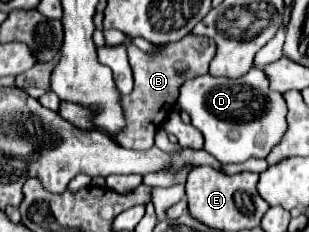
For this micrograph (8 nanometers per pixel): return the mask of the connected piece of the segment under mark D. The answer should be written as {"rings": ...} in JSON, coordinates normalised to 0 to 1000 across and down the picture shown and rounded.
{"rings":[[[812,293],[793,328],[773,345],[741,345],[722,328],[638,328],[625,345],[599,345],[599,362],[579,379],[573,466],[605,483],[618,500],[618,534],[650,560],[663,595],[663,647],[689,664],[709,698],[793,698],[812,672],[858,681],[871,647],[909,603],[929,526],[922,526],[922,431],[903,397],[871,388],[864,328],[838,293]]]}

